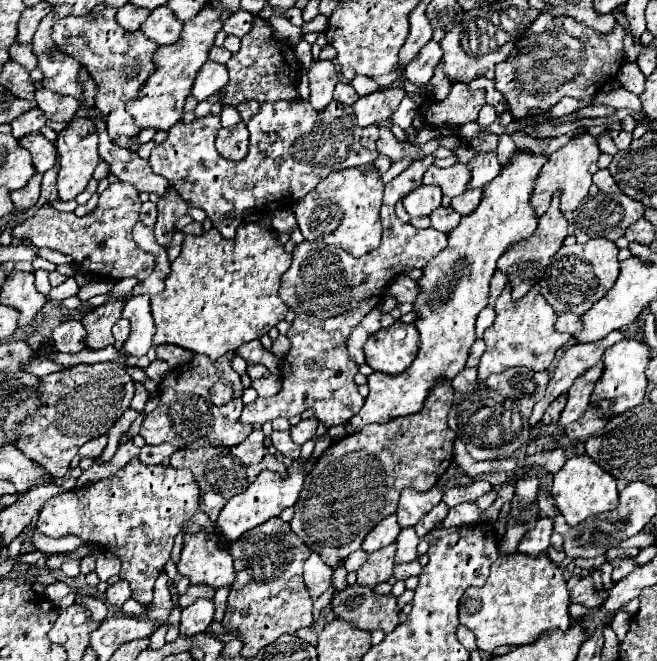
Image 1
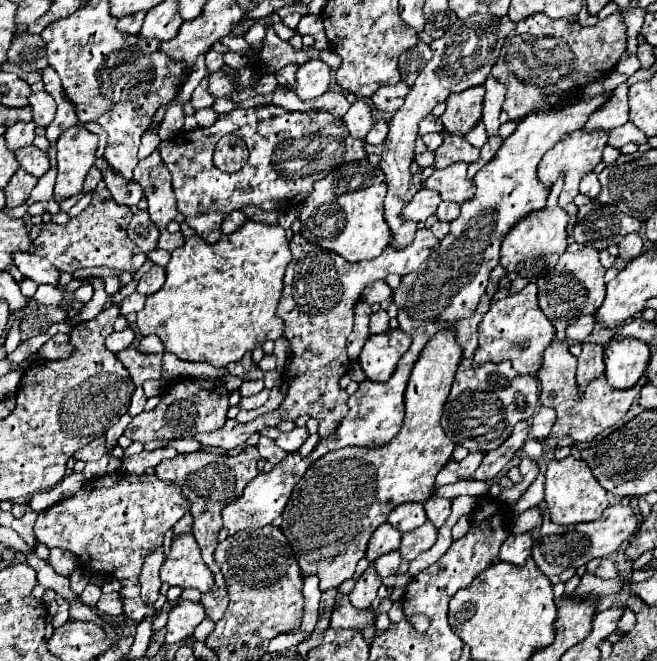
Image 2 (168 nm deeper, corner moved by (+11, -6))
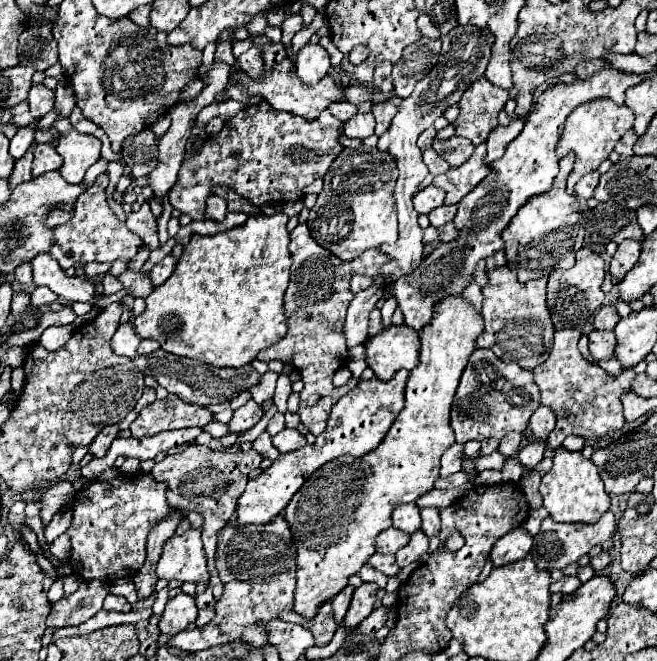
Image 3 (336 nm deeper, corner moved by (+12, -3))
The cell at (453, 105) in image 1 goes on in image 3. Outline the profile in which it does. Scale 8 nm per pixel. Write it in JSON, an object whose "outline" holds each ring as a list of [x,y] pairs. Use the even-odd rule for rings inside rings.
{"outline":[[[486,77],[468,87],[460,99],[460,115],[454,121],[456,135],[480,145],[498,127],[498,113],[504,109],[508,93],[490,83]]]}

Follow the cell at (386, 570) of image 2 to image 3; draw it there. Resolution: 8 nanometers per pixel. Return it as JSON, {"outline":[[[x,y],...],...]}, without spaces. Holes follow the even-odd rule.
{"outline":[[[374,553],[374,555],[366,561],[366,565],[374,567],[376,571],[382,571],[382,573],[388,575],[388,577],[396,577],[396,575],[400,573],[400,567],[396,565],[394,555],[380,555],[380,553]]]}

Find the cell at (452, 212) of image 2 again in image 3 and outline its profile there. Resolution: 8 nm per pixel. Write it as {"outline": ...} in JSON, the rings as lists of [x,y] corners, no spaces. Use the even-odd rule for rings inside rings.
{"outline":[[[442,205],[442,207],[438,207],[436,211],[430,211],[430,213],[428,213],[428,219],[430,219],[430,225],[442,227],[444,223],[452,221],[454,215],[456,215],[456,207],[452,207],[452,205]]]}

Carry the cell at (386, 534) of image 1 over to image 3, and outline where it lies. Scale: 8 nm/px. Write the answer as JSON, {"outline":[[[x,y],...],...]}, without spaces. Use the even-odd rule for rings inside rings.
{"outline":[[[390,527],[388,531],[382,531],[380,533],[380,539],[376,539],[376,551],[378,553],[396,553],[408,541],[410,541],[410,535],[408,533],[400,531],[396,527]]]}

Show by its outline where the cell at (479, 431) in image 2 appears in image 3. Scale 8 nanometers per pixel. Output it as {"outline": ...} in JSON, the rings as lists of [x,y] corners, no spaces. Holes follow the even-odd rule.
{"outline":[[[474,349],[470,361],[462,373],[460,387],[452,405],[452,429],[456,431],[456,441],[482,441],[482,439],[502,439],[510,431],[526,431],[530,415],[540,407],[540,391],[534,383],[534,375],[522,369],[518,363],[504,363],[488,349]]]}

